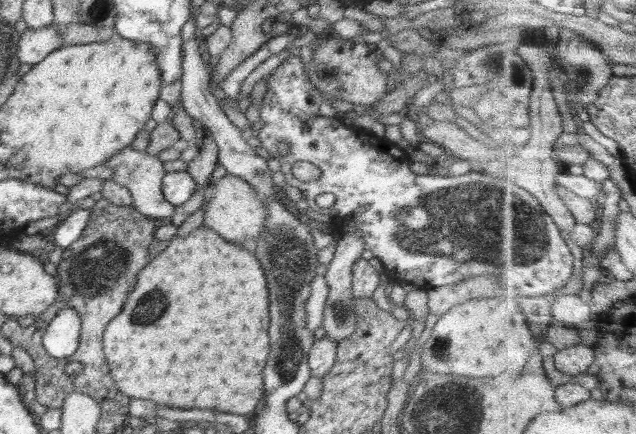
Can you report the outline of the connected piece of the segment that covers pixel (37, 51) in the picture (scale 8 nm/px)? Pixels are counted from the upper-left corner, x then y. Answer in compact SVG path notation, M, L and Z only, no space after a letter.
M53 24L43 29L27 28L20 33L18 40L17 59L21 64L36 65L63 47L62 37L54 30Z

